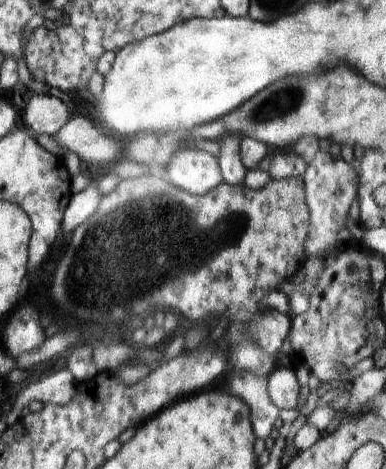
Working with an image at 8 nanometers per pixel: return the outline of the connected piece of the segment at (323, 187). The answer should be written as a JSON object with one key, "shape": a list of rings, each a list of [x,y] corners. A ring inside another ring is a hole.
{"shape":[[[317,152],[313,161],[304,166],[306,170],[302,177],[310,213],[309,231],[304,245],[305,255],[307,258],[321,257],[327,247],[335,245],[339,231],[346,227],[349,207],[358,199],[359,176],[352,164],[341,157],[332,157],[329,152]]]}

